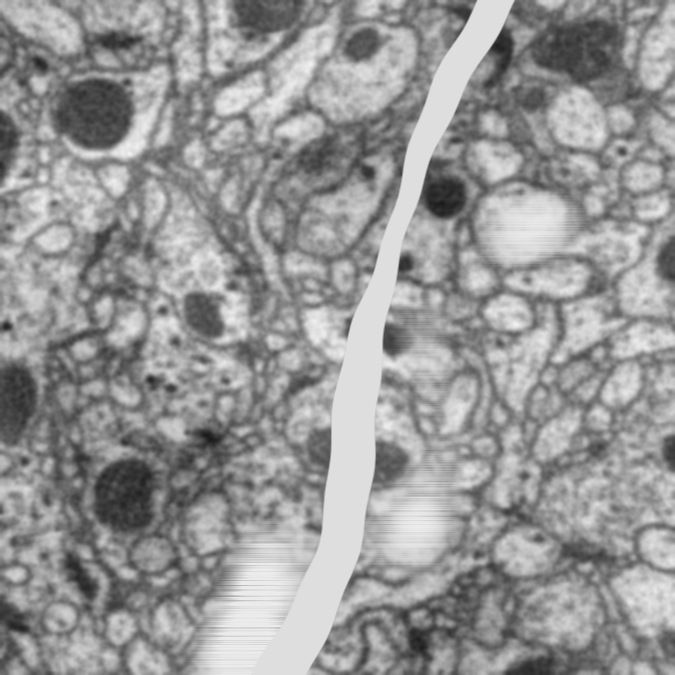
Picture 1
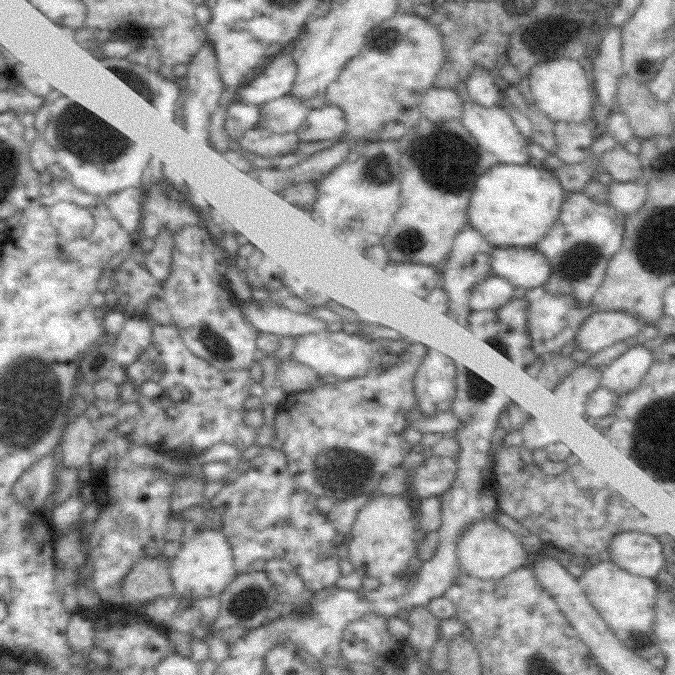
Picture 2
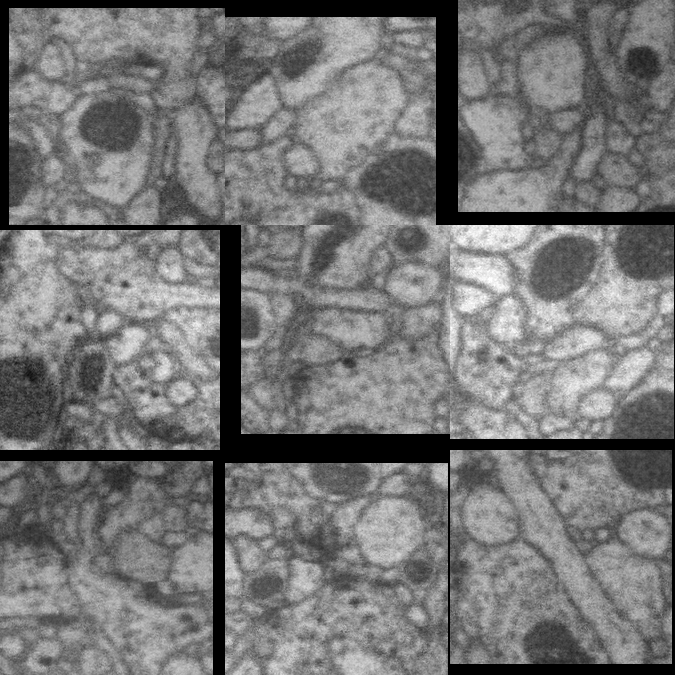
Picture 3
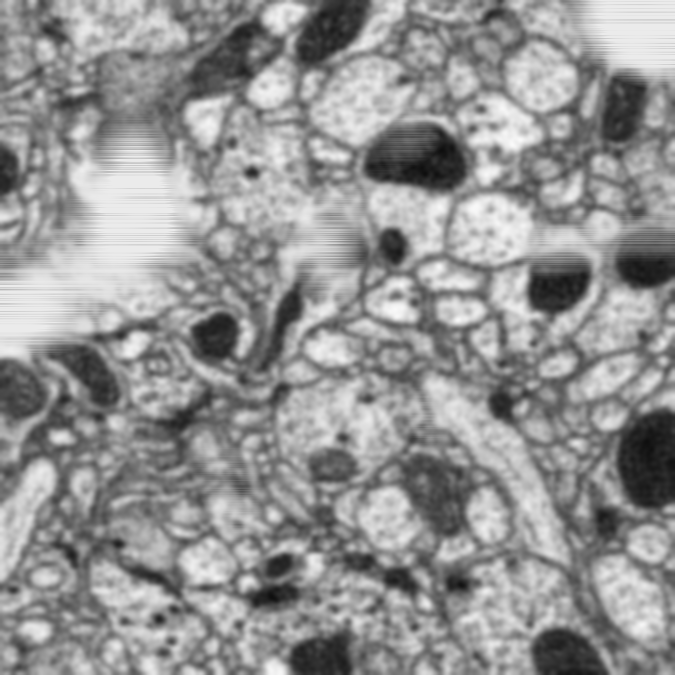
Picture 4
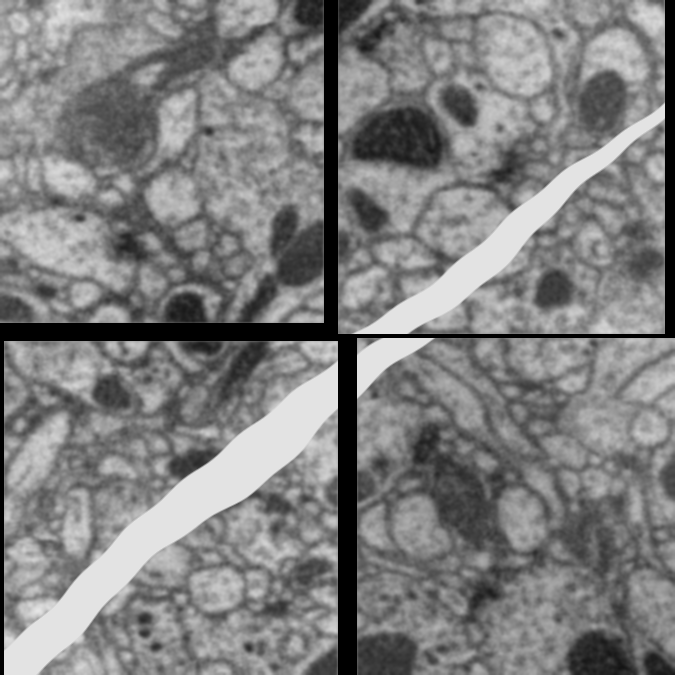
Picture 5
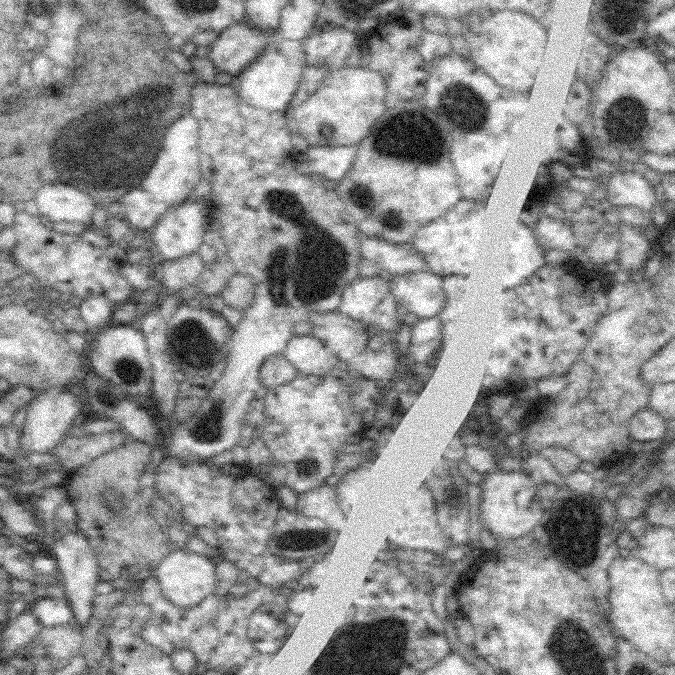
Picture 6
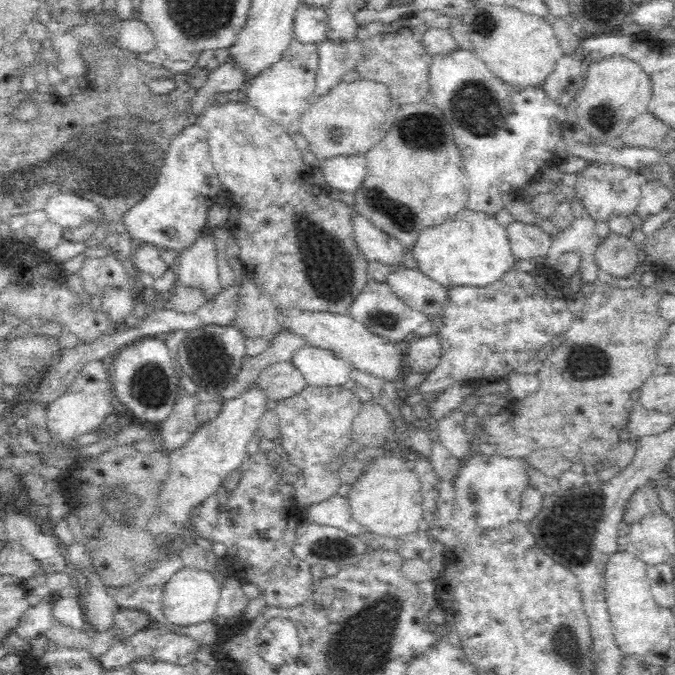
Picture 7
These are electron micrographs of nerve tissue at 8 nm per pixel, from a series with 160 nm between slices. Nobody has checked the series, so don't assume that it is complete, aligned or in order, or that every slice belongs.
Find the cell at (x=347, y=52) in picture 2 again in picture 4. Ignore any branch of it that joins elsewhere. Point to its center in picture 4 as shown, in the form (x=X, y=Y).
(x=360, y=9)

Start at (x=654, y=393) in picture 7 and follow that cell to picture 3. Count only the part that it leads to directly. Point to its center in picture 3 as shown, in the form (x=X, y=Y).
(x=635, y=365)

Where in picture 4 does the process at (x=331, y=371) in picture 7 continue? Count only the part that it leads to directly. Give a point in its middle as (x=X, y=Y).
(x=328, y=349)

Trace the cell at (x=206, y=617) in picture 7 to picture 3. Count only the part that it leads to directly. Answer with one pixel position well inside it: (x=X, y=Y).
(x=201, y=565)

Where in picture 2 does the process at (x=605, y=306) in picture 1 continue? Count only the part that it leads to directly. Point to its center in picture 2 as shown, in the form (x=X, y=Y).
(x=550, y=323)

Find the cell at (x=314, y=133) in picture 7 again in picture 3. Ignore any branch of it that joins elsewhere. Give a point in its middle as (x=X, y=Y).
(x=360, y=109)

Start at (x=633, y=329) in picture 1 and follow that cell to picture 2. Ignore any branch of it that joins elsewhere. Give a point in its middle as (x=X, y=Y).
(x=598, y=331)

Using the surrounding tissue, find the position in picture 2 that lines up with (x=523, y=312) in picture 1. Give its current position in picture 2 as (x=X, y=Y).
(x=515, y=293)

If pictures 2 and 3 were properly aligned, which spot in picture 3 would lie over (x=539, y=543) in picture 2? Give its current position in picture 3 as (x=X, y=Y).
(x=545, y=520)

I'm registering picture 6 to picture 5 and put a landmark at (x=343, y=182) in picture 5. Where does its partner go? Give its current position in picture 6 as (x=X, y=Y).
(x=350, y=189)

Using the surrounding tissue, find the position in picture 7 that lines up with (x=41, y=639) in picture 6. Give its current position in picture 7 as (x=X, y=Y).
(x=47, y=642)

